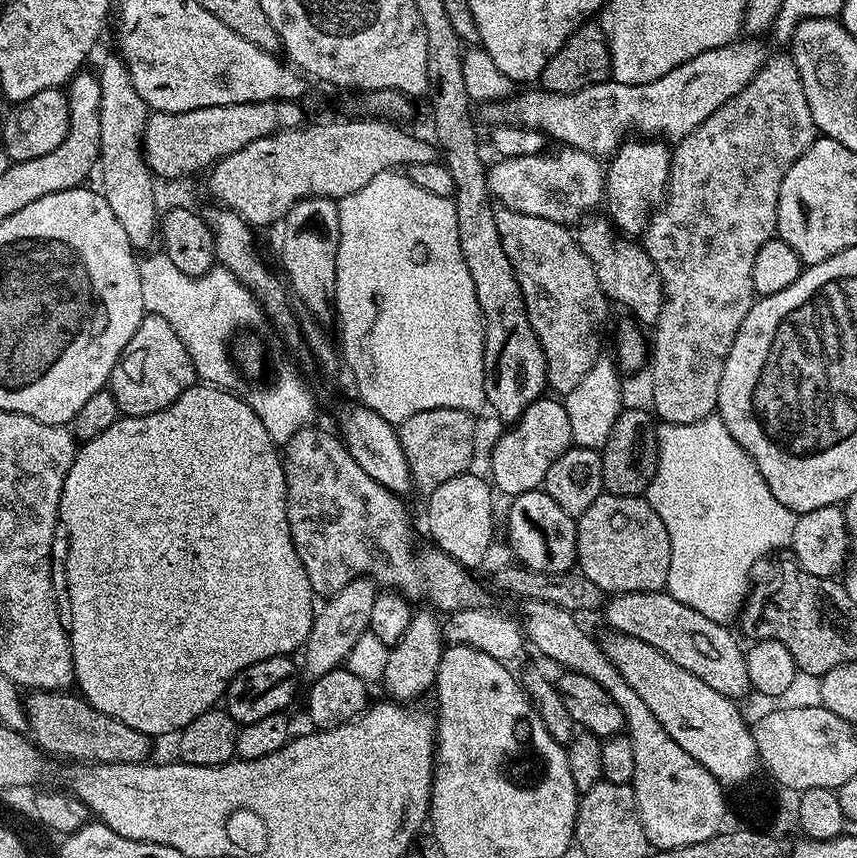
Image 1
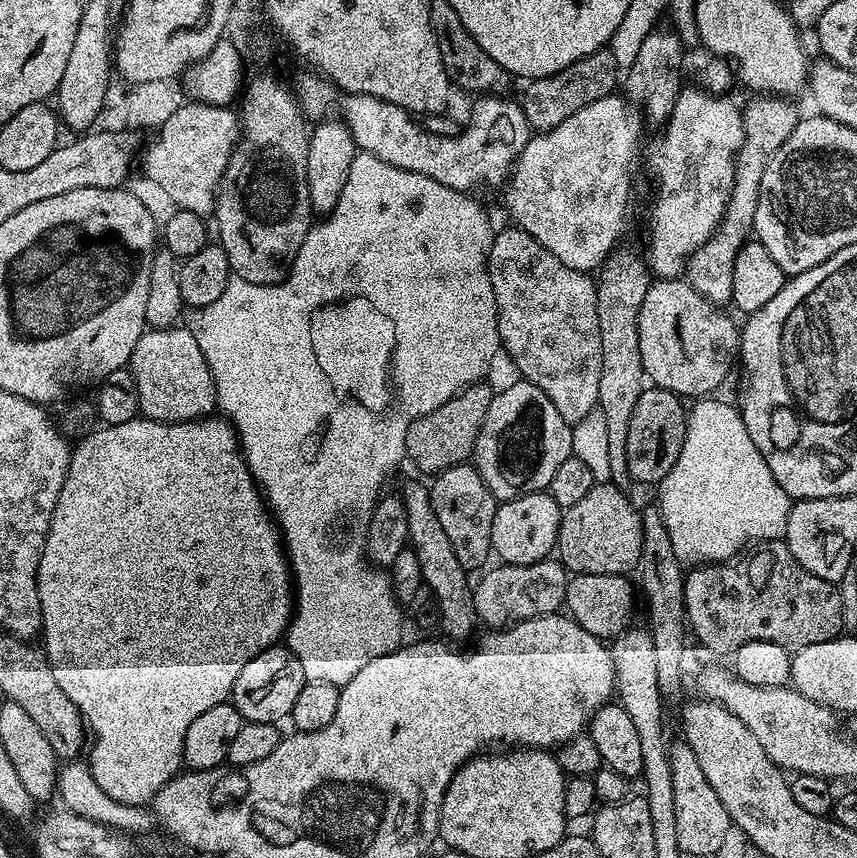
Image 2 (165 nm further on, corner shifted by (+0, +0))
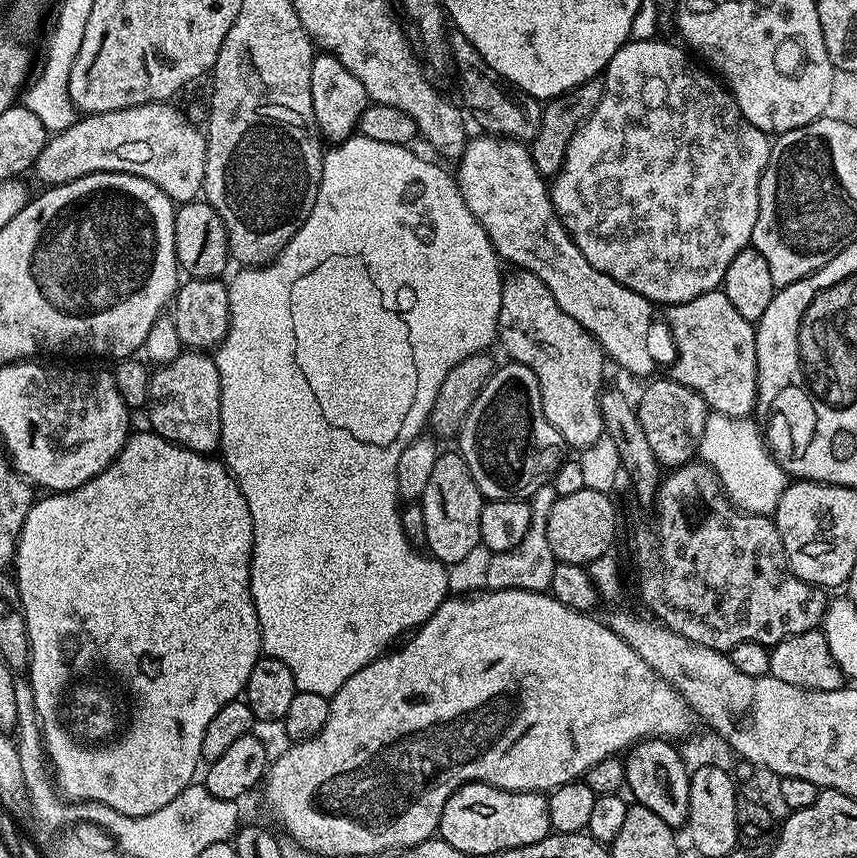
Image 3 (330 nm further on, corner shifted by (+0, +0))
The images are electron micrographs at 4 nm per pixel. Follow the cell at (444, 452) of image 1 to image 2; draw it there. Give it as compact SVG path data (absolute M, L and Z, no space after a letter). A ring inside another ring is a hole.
M477 382L468 385L457 396L451 396L438 410L430 410L430 414L422 414L406 430L406 456L413 460L424 472L435 474L455 464L463 464L471 457L478 430L486 418L486 410L494 395L487 383Z

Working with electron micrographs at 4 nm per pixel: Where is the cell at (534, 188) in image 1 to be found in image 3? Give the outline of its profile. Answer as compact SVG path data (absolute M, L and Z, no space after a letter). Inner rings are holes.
M629 39L627 44L616 51L614 58L610 58L607 68L602 73L604 81L602 98L592 111L592 115L580 125L574 138L570 138L570 144L566 146L564 164L560 167L560 173L551 181L550 191L552 205L560 215L564 229L570 234L570 238L574 238L574 246L582 250L586 262L590 262L594 270L602 270L602 274L642 294L647 300L651 300L653 305L671 306L690 302L690 298L698 298L707 292L717 291L724 283L724 275L730 262L734 262L734 254L751 245L754 222L758 222L760 175L768 165L772 153L772 140L769 133L758 130L754 122L744 117L731 92L711 71L701 67L679 43L667 44L660 39Z

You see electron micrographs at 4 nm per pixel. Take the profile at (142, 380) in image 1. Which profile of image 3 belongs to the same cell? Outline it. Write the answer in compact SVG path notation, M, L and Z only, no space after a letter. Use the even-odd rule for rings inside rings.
M185 350L174 362L159 365L152 372L147 412L151 431L162 438L195 452L215 453L220 448L220 379L215 359L204 350Z

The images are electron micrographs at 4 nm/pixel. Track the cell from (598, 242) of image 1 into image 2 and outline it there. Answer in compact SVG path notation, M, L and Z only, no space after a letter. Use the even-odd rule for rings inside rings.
M656 278L649 283L642 310L638 310L638 354L642 354L644 375L655 387L665 388L681 398L704 398L728 376L737 363L741 329L717 305L698 294L684 278Z

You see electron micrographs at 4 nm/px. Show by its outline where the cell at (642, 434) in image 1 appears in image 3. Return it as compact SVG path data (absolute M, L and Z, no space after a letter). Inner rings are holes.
M670 376L651 379L640 400L635 405L636 414L642 424L643 433L656 458L665 469L671 470L689 463L699 453L702 430L710 415L708 403L700 394L688 386L678 383Z

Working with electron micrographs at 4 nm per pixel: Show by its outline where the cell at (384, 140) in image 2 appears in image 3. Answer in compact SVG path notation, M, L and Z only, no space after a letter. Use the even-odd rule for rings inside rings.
M491 134L473 135L464 146L464 153L460 155L454 168L454 179L460 188L462 198L466 206L470 206L470 214L478 218L482 230L490 238L496 255L501 261L512 263L513 269L521 272L529 272L538 277L554 294L554 302L570 314L576 322L591 334L604 349L604 355L612 360L620 368L625 368L632 376L651 377L659 373L659 368L667 369L676 361L676 343L667 323L656 316L652 316L654 305L642 294L614 282L602 270L594 270L582 250L574 246L574 238L564 229L564 223L560 221L560 215L552 205L552 193L545 177L534 166L529 145L519 140L509 140L502 136Z

